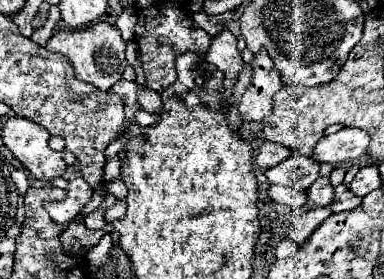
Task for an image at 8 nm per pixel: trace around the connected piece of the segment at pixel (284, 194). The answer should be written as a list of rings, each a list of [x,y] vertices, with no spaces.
[[[270,186],[268,196],[278,202],[278,204],[286,204],[290,208],[302,208],[308,200],[306,190],[296,190],[290,186]]]

